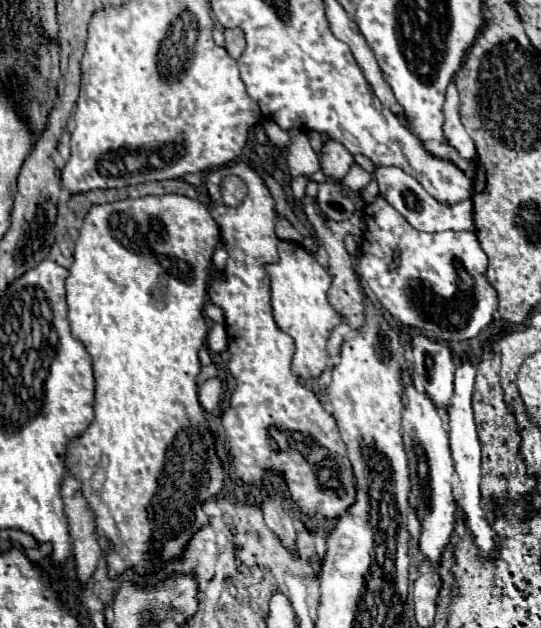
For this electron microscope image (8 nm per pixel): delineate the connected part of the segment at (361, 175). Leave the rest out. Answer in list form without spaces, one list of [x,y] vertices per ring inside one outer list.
[[[353,163],[349,173],[343,177],[345,185],[367,185],[371,179],[373,179],[373,175],[367,173],[363,167],[359,167],[357,163]]]

